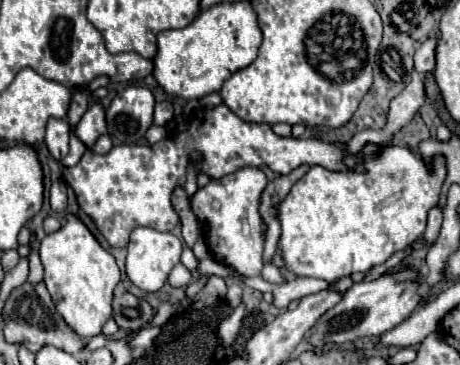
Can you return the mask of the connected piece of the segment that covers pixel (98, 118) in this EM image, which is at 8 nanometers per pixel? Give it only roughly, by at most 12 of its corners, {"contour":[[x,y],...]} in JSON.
{"contour":[[91,106],[75,136],[91,148],[107,132],[105,110]]}

